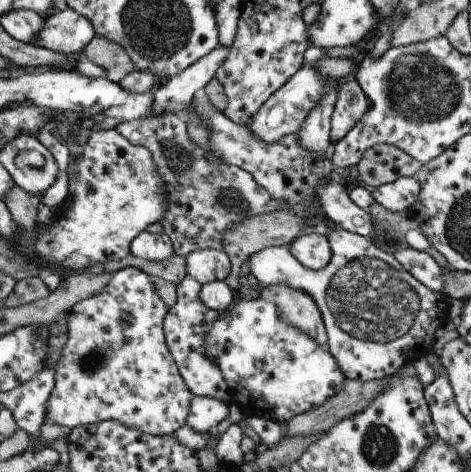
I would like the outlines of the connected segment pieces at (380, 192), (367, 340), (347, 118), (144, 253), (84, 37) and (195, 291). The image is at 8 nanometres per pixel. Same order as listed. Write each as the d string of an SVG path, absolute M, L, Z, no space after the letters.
M400 177L391 183L383 184L374 190L374 200L393 213L410 213L419 197L420 183L414 177Z
M331 231L327 236L331 248L330 262L320 270L301 265L289 247L270 247L254 253L247 264L250 278L262 284L286 285L308 293L320 309L328 337L327 350L336 359L347 379L375 381L404 368L406 364L427 357L435 349L436 329L449 319L450 298L444 292L432 292L418 282L402 263L387 250L377 247L368 237L347 231Z
M354 75L340 85L331 116L330 138L332 144L337 143L352 130L352 127L368 110L368 105L368 97Z
M142 231L130 245L131 252L138 258L144 260L154 260L154 262L162 262L168 260L170 256L174 256L172 241L166 233L148 233Z
M68 8L44 17L44 24L32 44L67 56L85 50L94 35L91 22Z
M188 276L175 286L176 302L172 308L168 309L163 320L165 341L178 365L182 378L194 396L214 397L230 402L230 388L219 366L205 353L205 335L221 314L203 303L200 298L202 286L200 282Z

